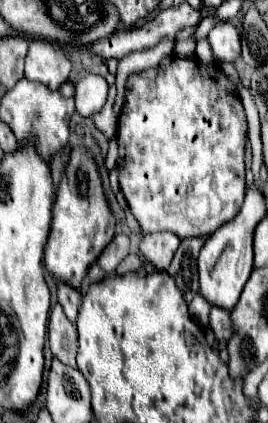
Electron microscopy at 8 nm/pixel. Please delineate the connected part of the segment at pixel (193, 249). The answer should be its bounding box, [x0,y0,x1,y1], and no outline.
[168,238,204,292]

